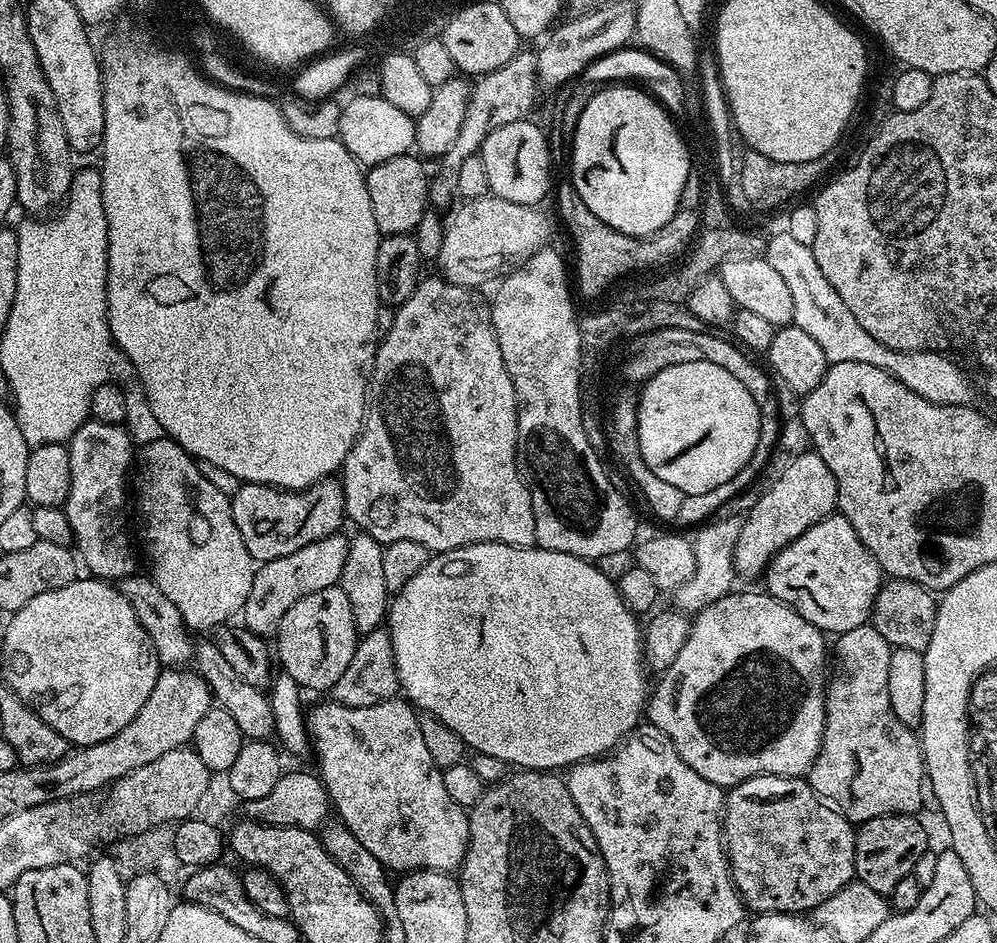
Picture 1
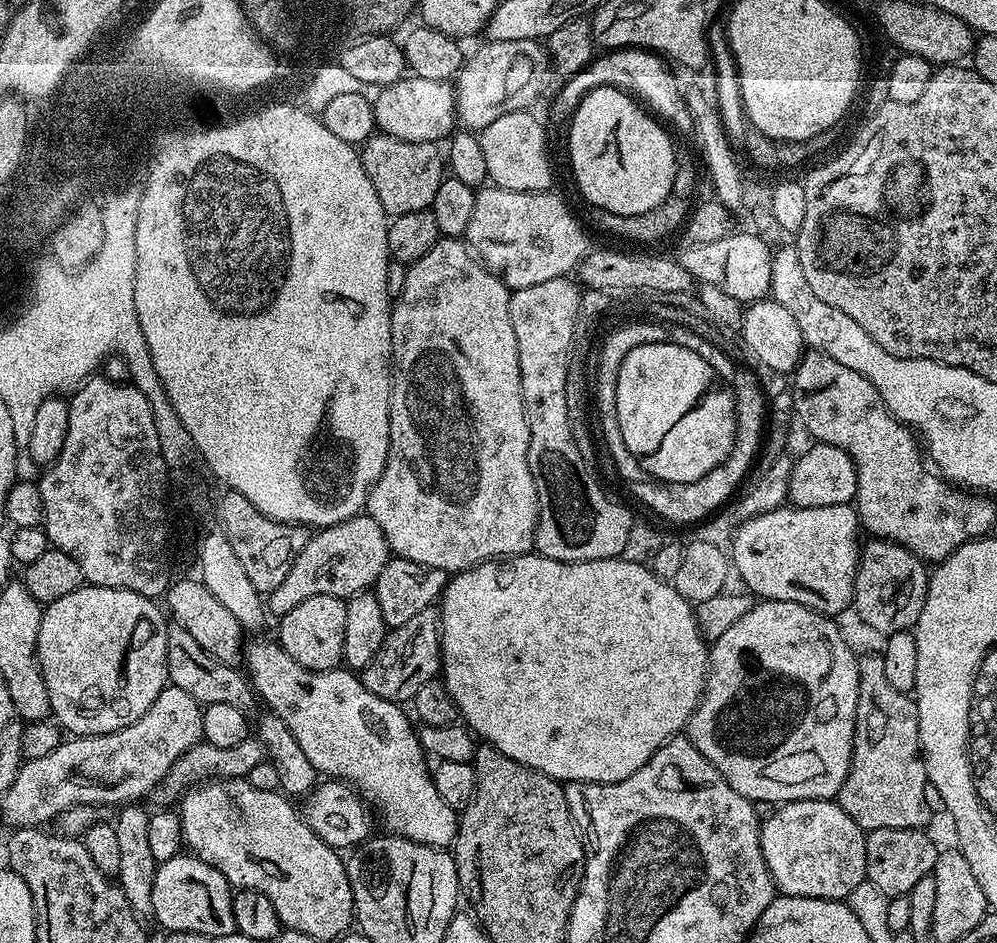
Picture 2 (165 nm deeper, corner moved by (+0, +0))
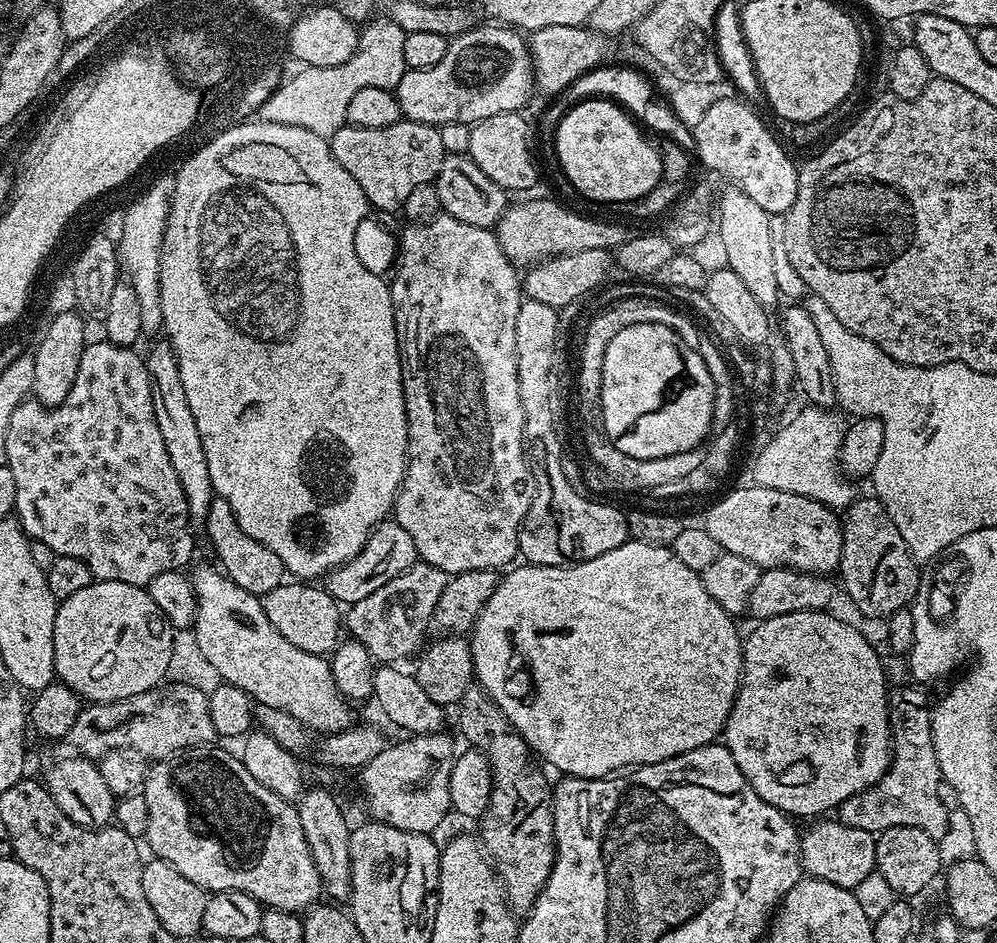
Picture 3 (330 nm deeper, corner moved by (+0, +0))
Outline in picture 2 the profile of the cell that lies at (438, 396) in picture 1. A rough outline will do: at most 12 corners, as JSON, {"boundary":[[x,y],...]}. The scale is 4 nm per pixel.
{"boundary":[[460,238],[392,304],[366,515],[449,574],[533,551],[512,292]]}

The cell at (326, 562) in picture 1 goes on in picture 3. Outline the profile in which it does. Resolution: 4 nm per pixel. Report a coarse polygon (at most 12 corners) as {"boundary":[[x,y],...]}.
{"boundary":[[395,518],[376,525],[354,558],[323,577],[350,606],[398,578],[418,557]]}

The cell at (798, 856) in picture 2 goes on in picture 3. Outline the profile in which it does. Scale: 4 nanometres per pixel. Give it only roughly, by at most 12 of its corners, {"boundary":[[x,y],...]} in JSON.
{"boundary":[[820,818],[803,829],[800,867],[854,890],[876,871],[876,836]]}

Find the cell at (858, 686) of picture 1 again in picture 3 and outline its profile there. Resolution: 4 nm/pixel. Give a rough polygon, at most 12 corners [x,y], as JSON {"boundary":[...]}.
{"boundary":[[920,688],[888,694],[892,765],[846,798],[841,824],[943,841],[950,809]]}

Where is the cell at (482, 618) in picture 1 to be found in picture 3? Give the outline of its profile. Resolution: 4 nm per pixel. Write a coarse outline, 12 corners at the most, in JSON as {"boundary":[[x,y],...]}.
{"boundary":[[671,547],[505,571],[474,680],[603,780],[723,733],[737,621]]}

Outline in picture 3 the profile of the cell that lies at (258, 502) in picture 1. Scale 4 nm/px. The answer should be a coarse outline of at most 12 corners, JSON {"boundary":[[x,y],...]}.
{"boundary":[[213,495],[202,526],[224,575],[262,598],[285,583],[282,558]]}

